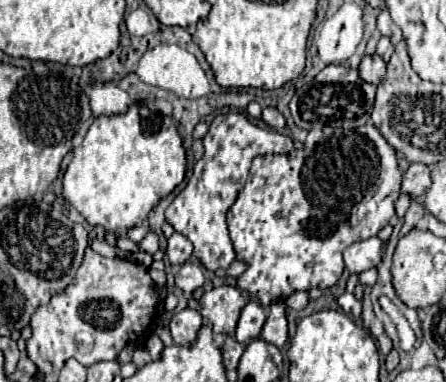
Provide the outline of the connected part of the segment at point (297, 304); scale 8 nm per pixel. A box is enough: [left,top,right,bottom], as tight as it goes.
[285,292,309,310]

